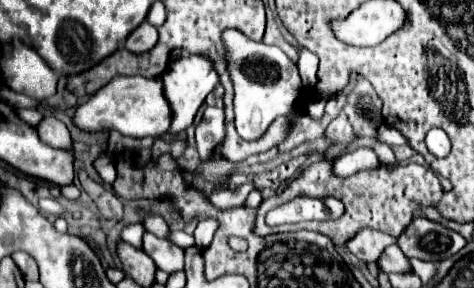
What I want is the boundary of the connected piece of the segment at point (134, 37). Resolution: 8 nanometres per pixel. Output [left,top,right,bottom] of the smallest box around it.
[124,21,158,53]

